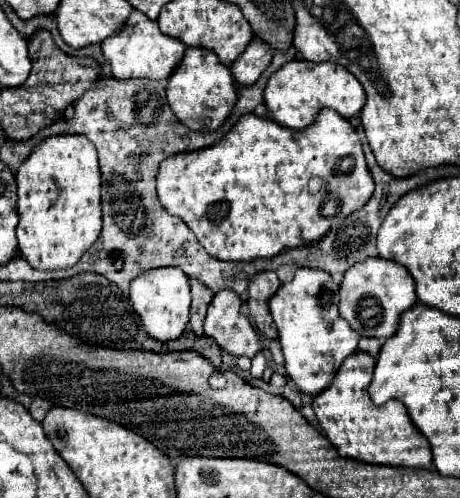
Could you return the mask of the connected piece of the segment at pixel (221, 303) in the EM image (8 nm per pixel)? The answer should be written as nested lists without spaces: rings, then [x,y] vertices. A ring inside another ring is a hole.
[[[219,290],[213,296],[205,316],[205,334],[235,356],[253,358],[261,350],[255,328],[245,314],[243,300],[233,290]]]

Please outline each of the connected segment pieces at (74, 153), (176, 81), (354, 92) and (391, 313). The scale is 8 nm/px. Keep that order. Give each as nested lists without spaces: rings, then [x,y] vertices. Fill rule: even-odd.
[[[55,134],[41,140],[23,160],[17,178],[17,240],[19,254],[35,270],[57,270],[73,266],[83,252],[97,240],[101,232],[101,172],[97,166],[97,150],[79,134]]]
[[[187,48],[177,70],[167,78],[167,100],[177,120],[193,130],[217,130],[229,116],[237,98],[237,84],[227,66],[219,62],[215,52],[203,48]]]
[[[291,60],[285,66],[281,66],[265,86],[265,106],[271,120],[293,130],[307,128],[321,108],[331,108],[343,118],[351,118],[361,112],[363,104],[365,92],[361,82],[335,62]]]
[[[365,258],[363,262],[351,266],[351,270],[347,270],[343,276],[339,314],[361,336],[373,336],[385,340],[395,334],[399,314],[411,308],[415,302],[417,296],[413,278],[403,266],[385,258]]]

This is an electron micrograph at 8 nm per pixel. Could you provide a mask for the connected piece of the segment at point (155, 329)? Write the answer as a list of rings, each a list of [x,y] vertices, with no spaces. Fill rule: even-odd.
[[[167,266],[167,268],[155,268],[139,274],[139,278],[131,280],[129,298],[135,312],[141,316],[143,328],[147,330],[147,334],[151,334],[151,338],[167,342],[179,338],[187,328],[191,294],[189,294],[189,278],[183,274],[181,268]]]

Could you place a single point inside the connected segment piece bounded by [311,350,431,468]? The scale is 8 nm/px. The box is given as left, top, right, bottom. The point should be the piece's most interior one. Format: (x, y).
(358, 429)

